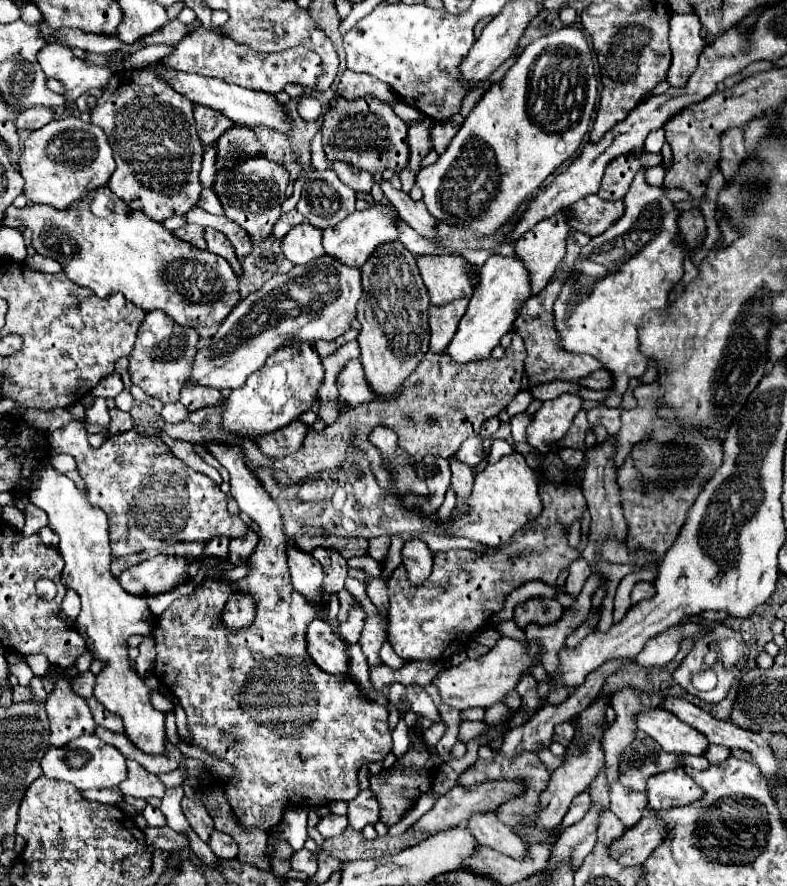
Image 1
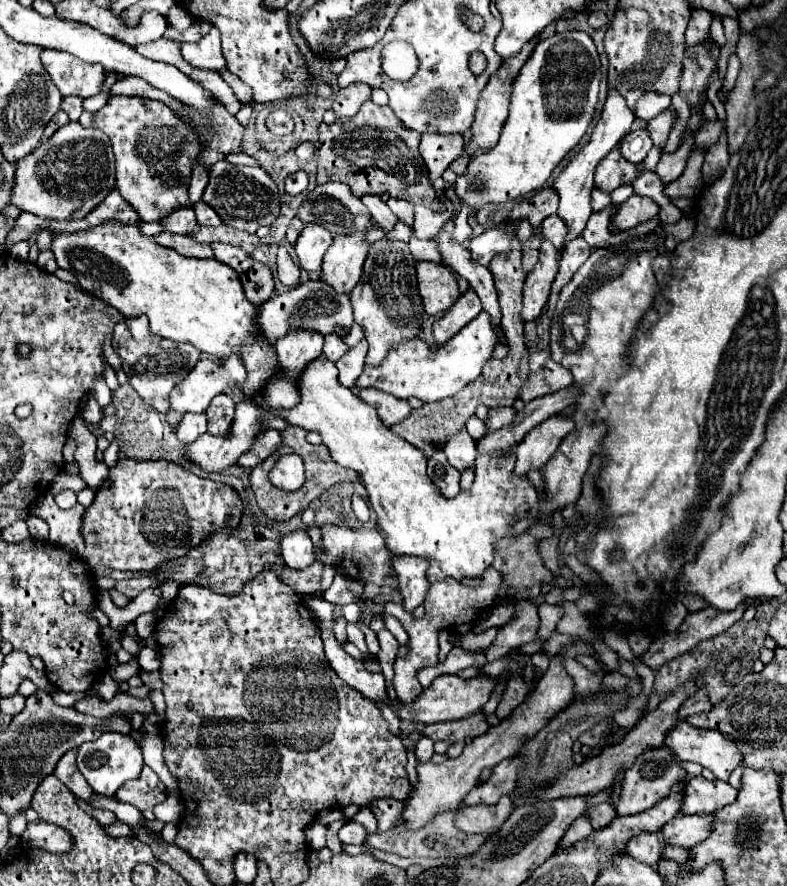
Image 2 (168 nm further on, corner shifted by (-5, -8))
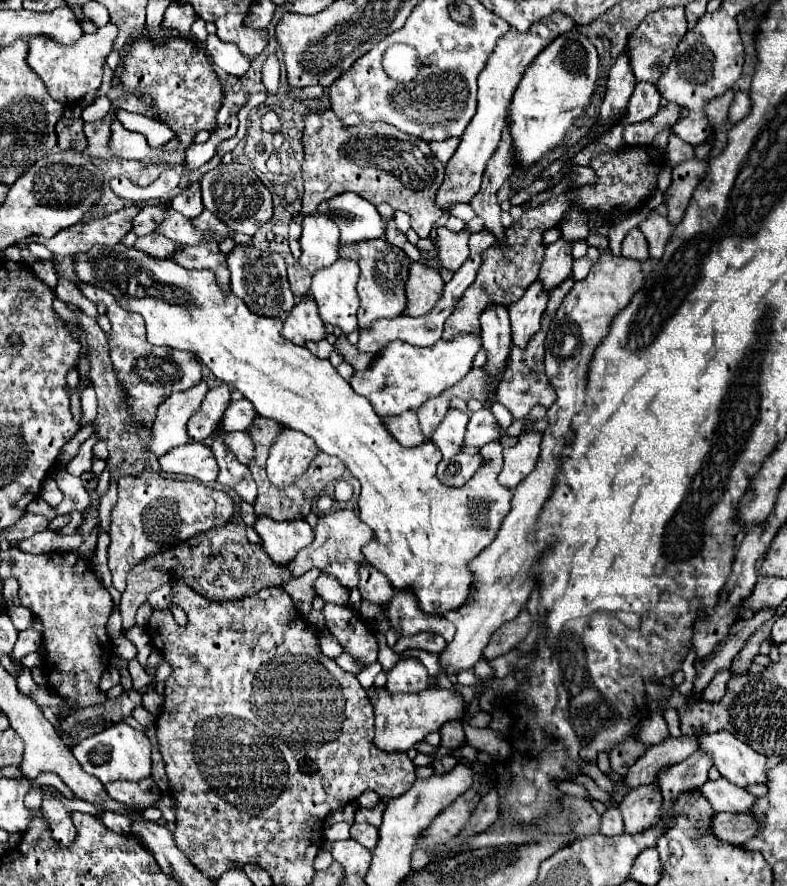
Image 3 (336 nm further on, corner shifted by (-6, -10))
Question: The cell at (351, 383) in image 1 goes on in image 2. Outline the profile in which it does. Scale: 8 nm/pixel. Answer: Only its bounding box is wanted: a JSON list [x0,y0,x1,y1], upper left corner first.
[357,389,411,427]

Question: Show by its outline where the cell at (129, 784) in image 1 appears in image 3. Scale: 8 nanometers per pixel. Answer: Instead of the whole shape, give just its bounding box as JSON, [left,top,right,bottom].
[104,777,162,807]

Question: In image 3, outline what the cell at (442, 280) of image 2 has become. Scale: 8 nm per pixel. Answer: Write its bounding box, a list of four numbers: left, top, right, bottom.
[404,263,444,317]

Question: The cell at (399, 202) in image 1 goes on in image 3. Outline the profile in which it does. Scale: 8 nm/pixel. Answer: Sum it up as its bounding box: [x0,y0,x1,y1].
[480,303,510,373]

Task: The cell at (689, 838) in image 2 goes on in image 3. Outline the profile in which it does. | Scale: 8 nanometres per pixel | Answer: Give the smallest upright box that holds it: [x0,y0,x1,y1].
[712,813,754,845]

